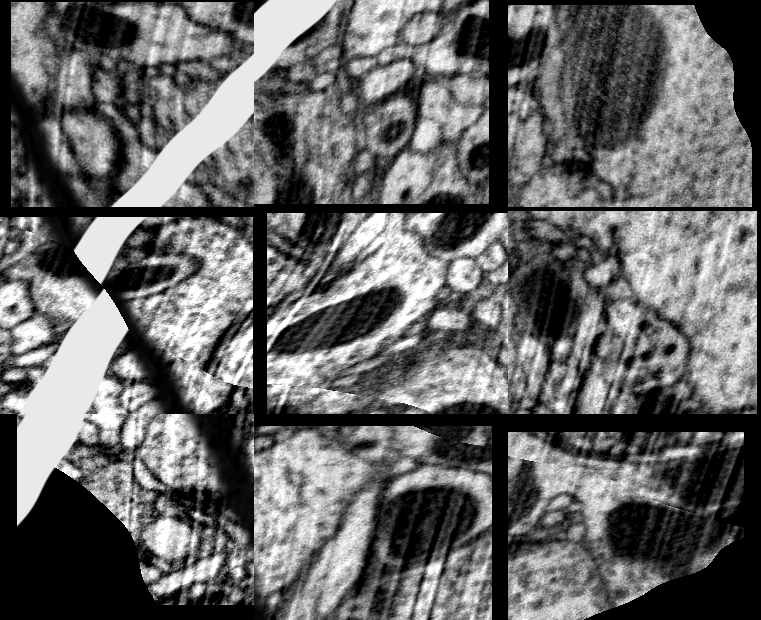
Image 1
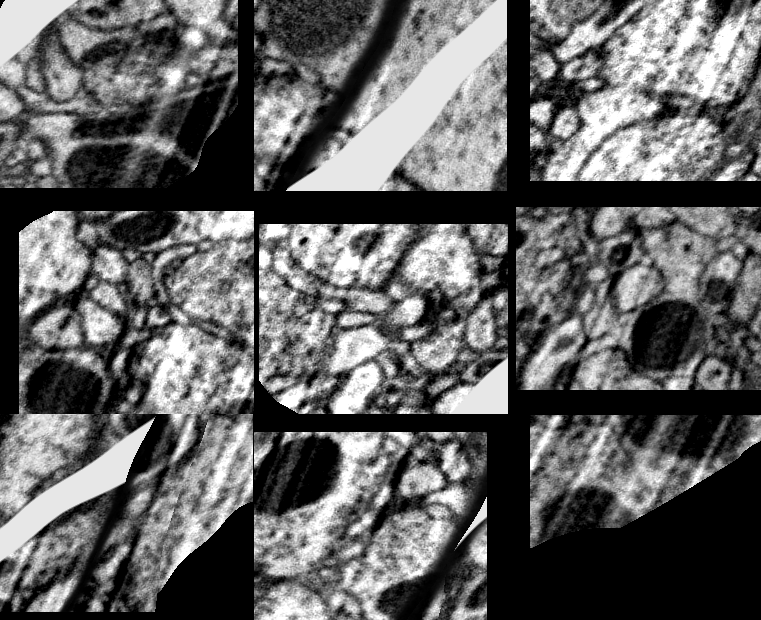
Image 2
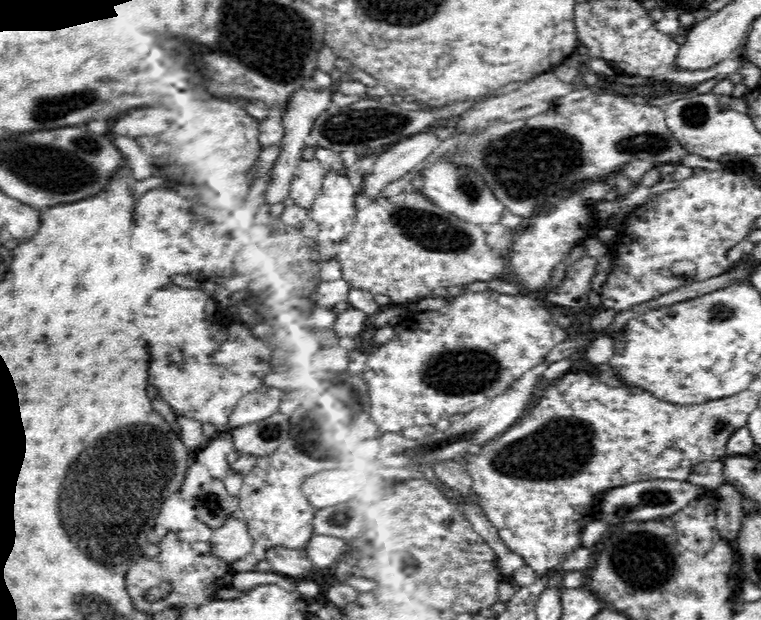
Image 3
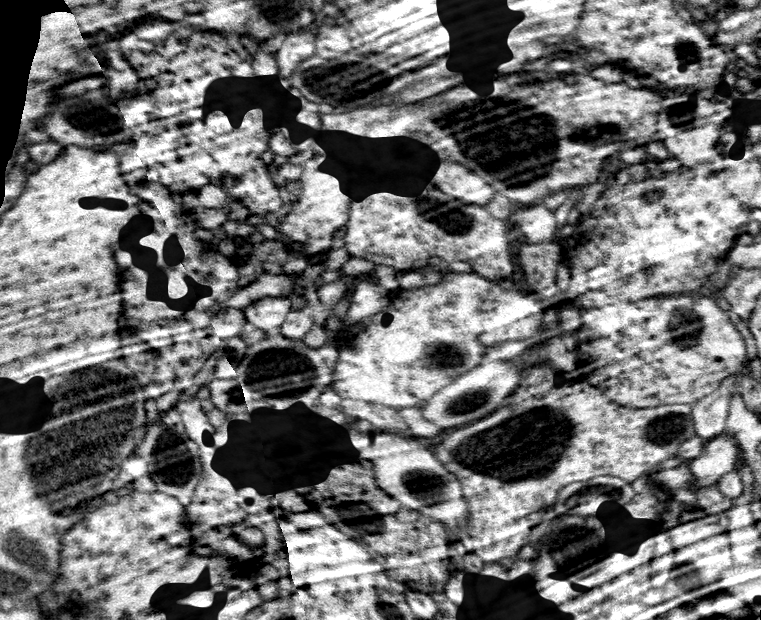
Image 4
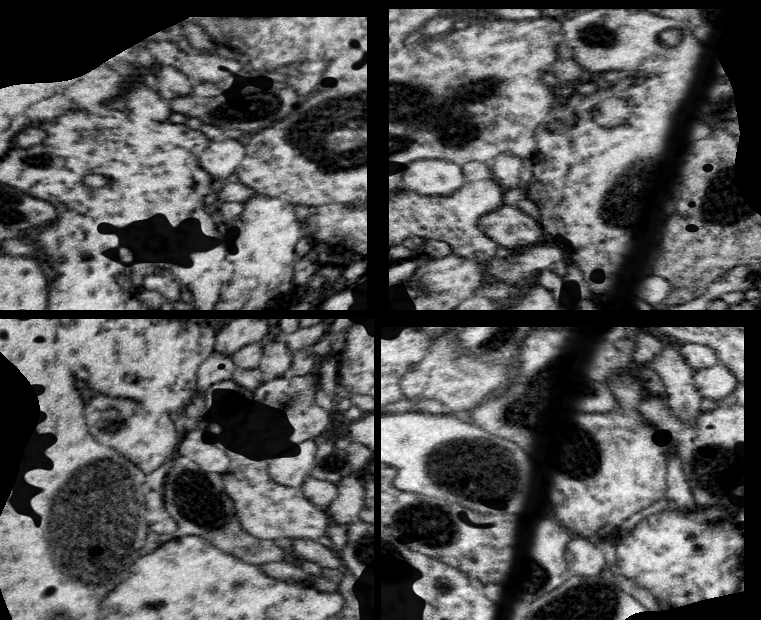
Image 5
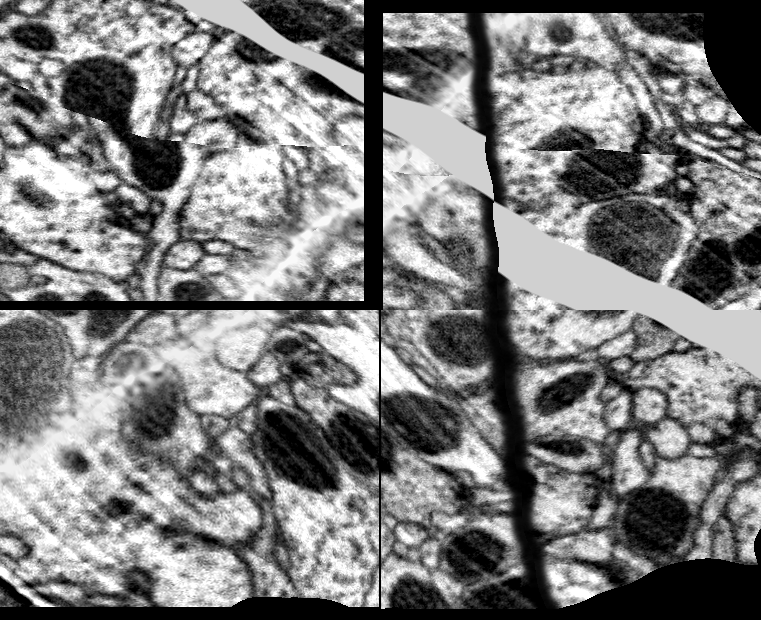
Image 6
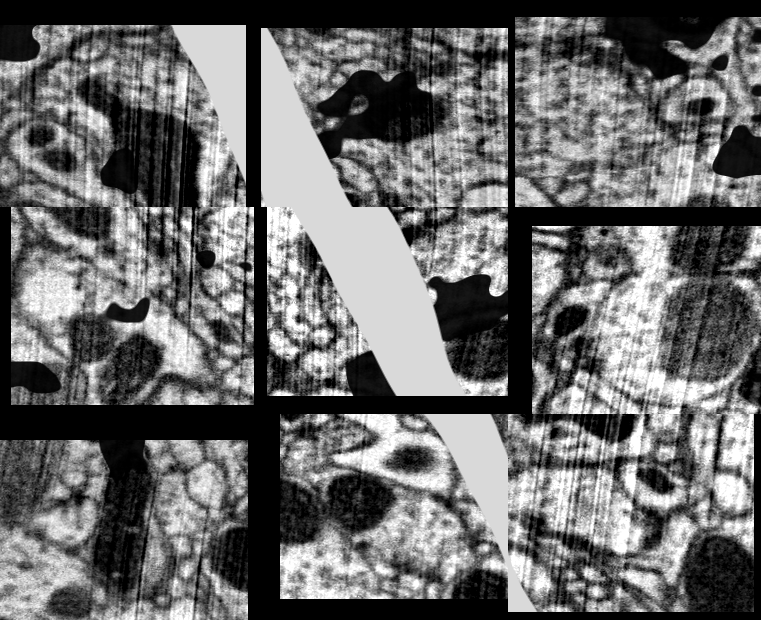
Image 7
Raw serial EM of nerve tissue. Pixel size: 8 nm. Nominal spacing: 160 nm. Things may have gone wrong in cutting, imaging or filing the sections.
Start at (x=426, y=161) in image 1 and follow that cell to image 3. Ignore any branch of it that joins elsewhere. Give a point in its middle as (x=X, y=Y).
(x=337, y=486)

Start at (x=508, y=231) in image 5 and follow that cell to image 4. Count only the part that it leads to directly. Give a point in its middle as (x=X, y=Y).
(x=539, y=264)

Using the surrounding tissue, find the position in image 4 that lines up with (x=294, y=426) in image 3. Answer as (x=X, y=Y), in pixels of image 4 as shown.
(x=240, y=358)

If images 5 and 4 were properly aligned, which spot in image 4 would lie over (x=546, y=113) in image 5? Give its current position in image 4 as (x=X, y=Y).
(x=602, y=180)

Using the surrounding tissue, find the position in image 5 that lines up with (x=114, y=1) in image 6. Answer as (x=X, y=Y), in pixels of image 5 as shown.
(x=115, y=114)

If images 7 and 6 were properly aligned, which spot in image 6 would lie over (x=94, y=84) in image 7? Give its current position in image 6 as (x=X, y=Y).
(x=43, y=29)

